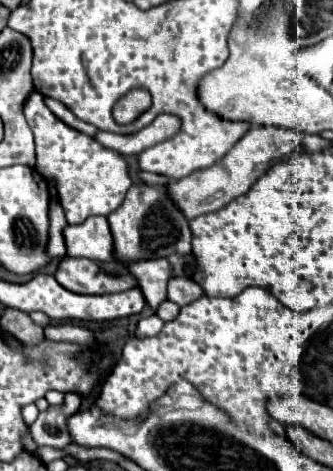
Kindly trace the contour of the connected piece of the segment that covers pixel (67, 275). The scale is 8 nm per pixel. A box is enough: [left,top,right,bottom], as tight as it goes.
[55,257,137,295]

